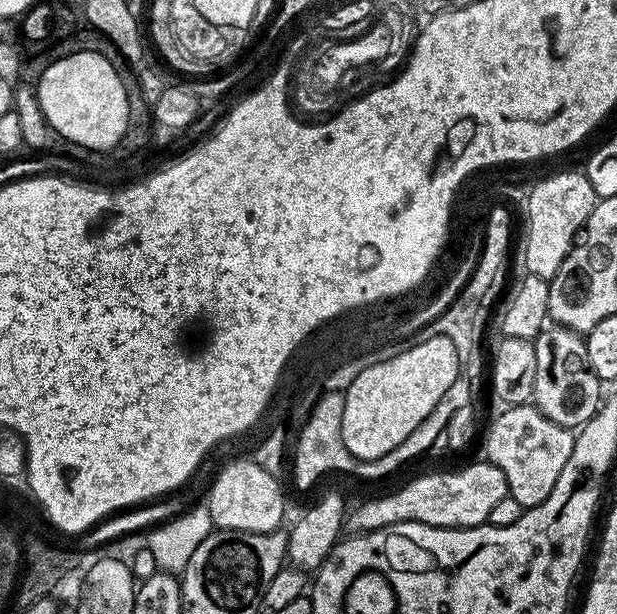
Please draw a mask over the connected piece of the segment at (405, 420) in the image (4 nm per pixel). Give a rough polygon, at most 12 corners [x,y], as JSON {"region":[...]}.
{"region":[[443,338],[351,386],[345,448],[369,463],[433,412],[455,378]]}

